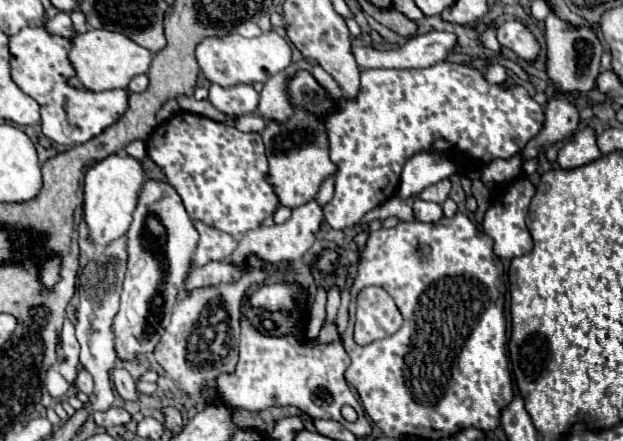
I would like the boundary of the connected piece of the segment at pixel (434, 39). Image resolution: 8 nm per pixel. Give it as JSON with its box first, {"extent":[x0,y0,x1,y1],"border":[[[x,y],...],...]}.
{"extent":[353,31,457,69],"border":[[[429,31],[411,37],[405,45],[393,51],[377,51],[371,47],[353,47],[353,55],[363,69],[419,69],[431,67],[447,59],[455,49],[457,35],[447,31]]]}

